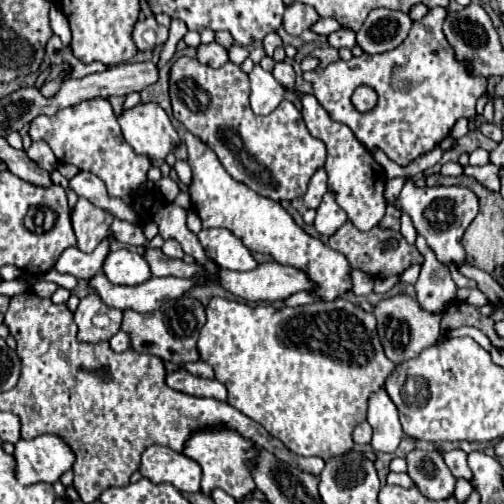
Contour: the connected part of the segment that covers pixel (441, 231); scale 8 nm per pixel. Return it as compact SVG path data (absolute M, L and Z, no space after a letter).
M408 182L400 196L392 202L400 212L408 214L414 222L414 228L420 236L426 238L426 244L434 250L436 258L444 264L464 264L466 254L462 246L462 236L468 224L478 214L478 198L472 190L462 186L434 186L434 188L418 188L412 182Z

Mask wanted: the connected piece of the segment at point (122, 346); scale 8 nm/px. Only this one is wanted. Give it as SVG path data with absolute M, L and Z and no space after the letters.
M120 330L116 336L110 338L110 346L112 346L114 352L124 352L124 350L128 350L128 348L130 348L130 338L128 338L128 334L124 334L124 332Z

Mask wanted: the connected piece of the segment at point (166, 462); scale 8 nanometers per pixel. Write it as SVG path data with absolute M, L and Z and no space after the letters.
M166 446L144 450L140 474L156 484L170 482L180 492L200 492L200 464Z

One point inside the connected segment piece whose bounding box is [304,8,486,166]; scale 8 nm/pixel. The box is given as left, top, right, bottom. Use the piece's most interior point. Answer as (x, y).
(422, 90)

